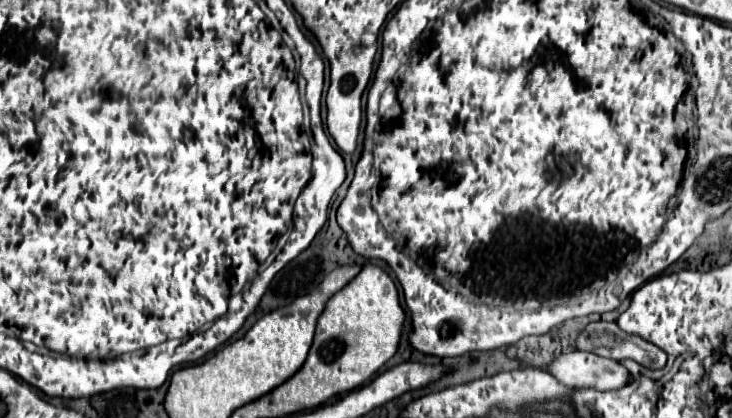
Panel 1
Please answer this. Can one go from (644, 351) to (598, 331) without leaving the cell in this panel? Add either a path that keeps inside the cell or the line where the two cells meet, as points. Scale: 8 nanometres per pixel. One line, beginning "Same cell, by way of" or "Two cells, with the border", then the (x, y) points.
Same cell, by way of (621, 347)

